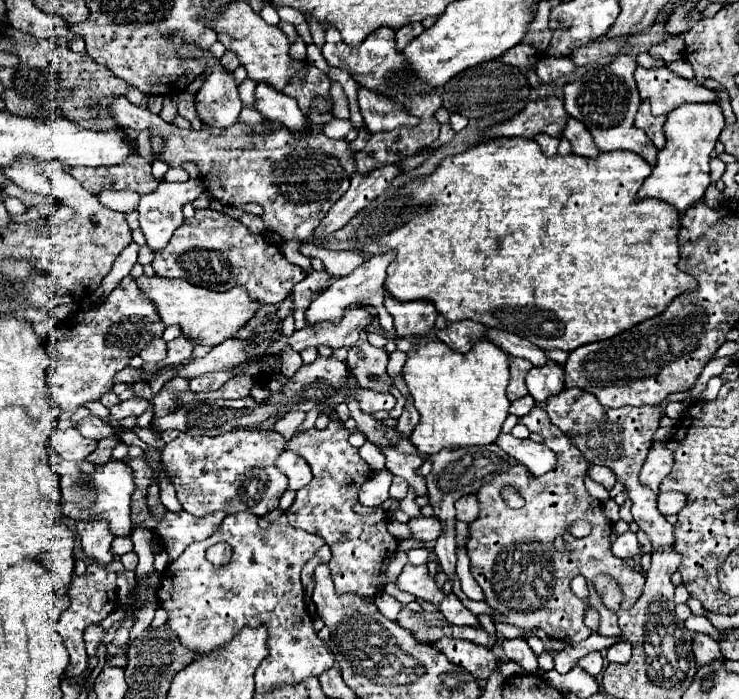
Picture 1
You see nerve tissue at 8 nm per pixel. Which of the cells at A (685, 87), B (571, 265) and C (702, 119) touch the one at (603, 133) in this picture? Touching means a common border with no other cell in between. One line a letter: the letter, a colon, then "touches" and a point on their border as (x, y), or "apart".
A: touches (636, 84)
B: touches (631, 152)
C: touches (656, 158)

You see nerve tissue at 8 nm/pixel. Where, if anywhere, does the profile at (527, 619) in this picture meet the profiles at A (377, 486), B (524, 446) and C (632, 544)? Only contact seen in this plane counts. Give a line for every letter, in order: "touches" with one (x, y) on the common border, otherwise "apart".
A: apart
B: touches (553, 452)
C: touches (613, 552)

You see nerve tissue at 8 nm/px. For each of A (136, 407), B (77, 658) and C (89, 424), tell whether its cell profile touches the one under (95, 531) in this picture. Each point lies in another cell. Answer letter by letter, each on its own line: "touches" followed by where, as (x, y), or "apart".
A: apart
B: touches (98, 564)
C: apart

